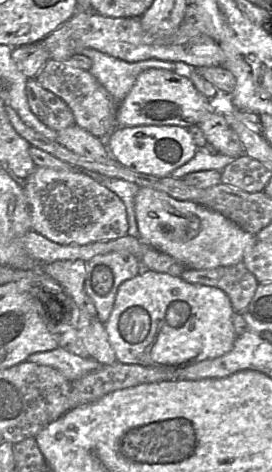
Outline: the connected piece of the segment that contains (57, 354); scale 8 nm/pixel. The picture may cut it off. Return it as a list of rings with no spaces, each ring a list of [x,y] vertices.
[[[59,347],[52,351],[34,353],[27,361],[52,367],[71,382],[101,367],[93,358],[82,358]]]

